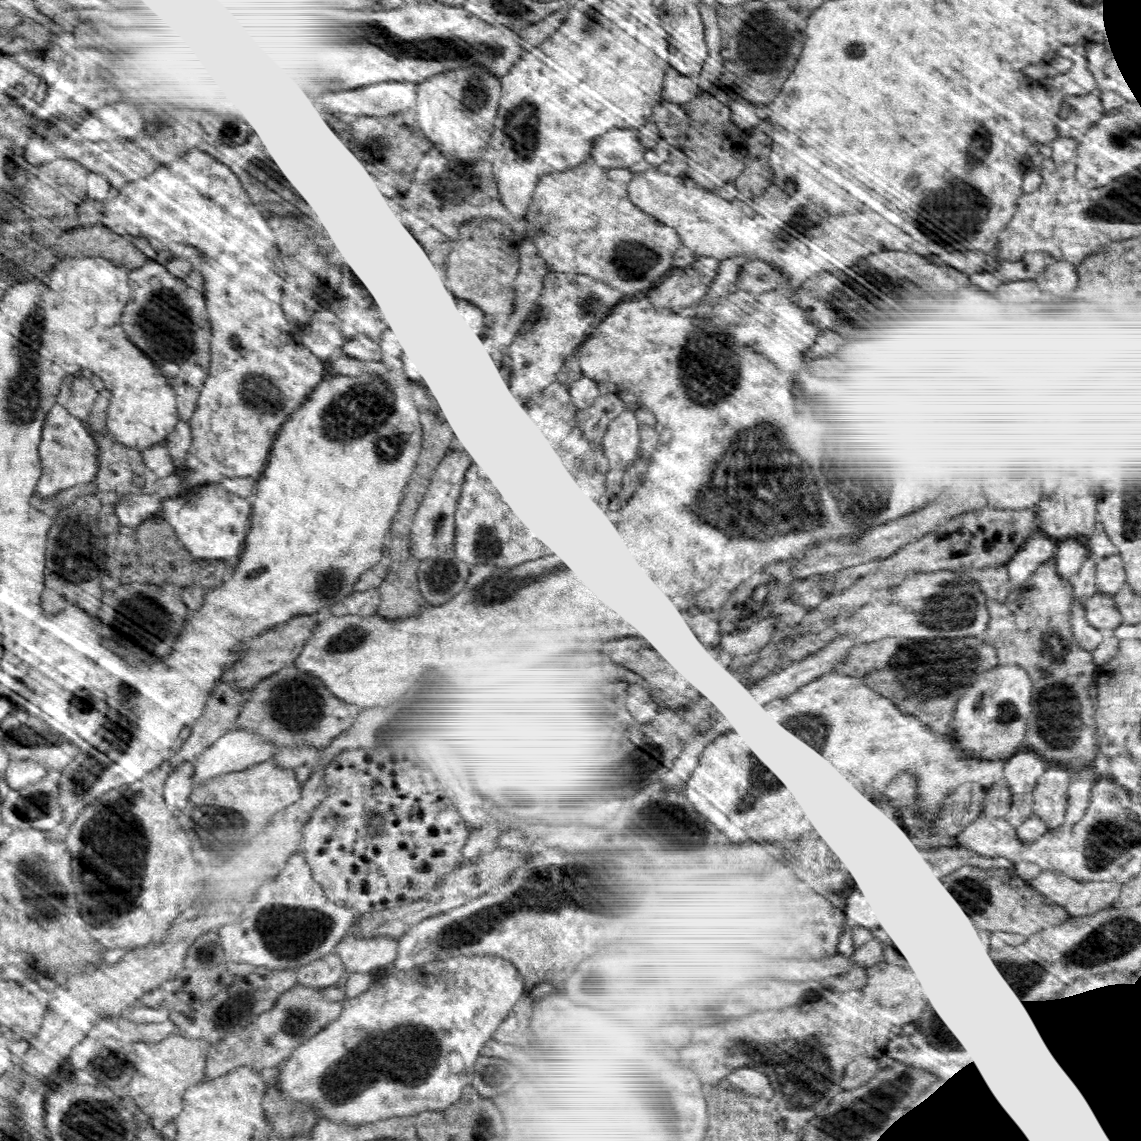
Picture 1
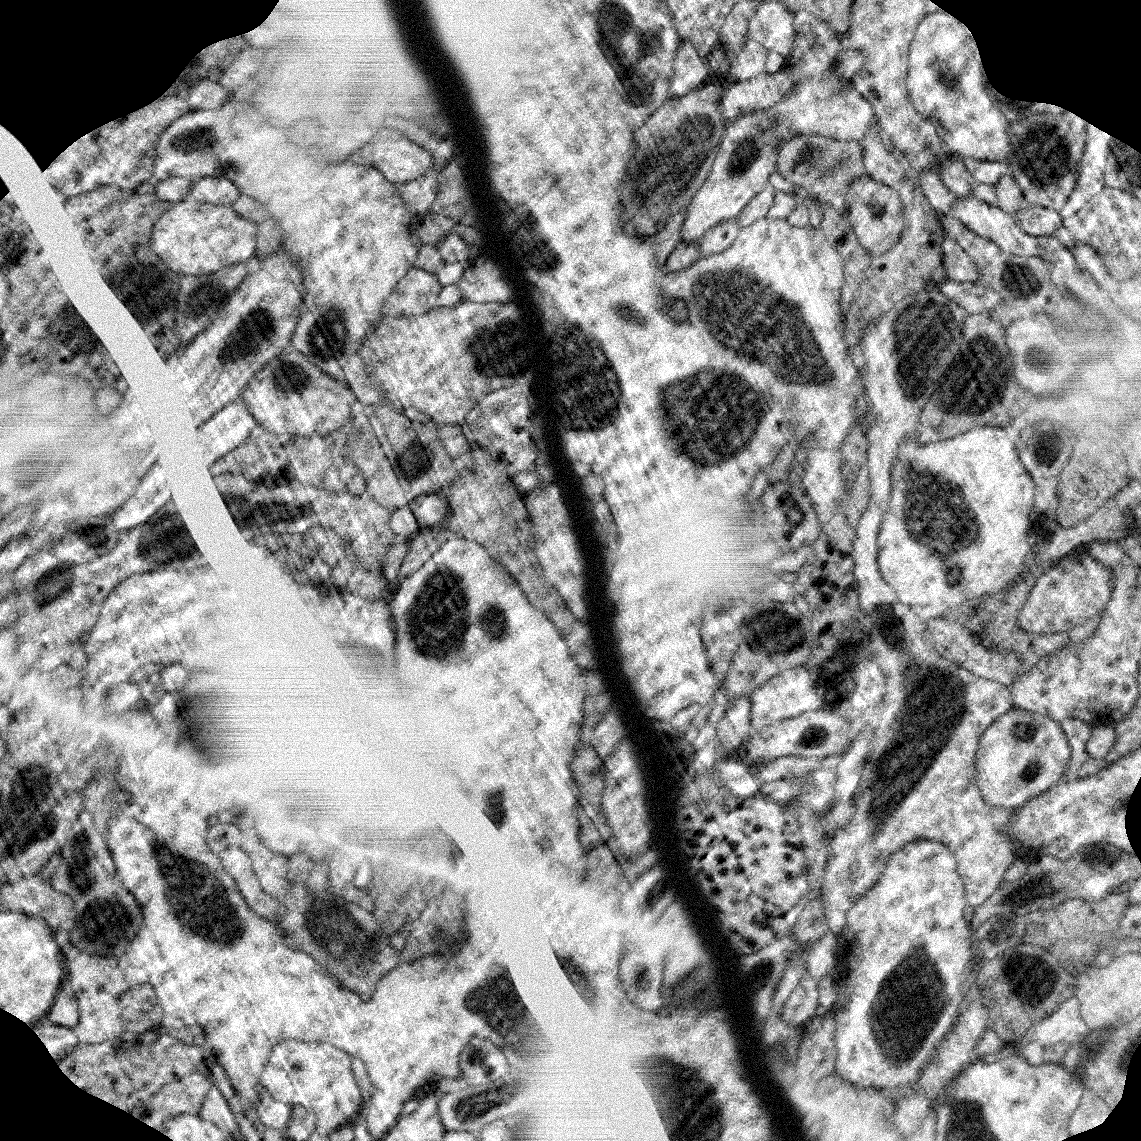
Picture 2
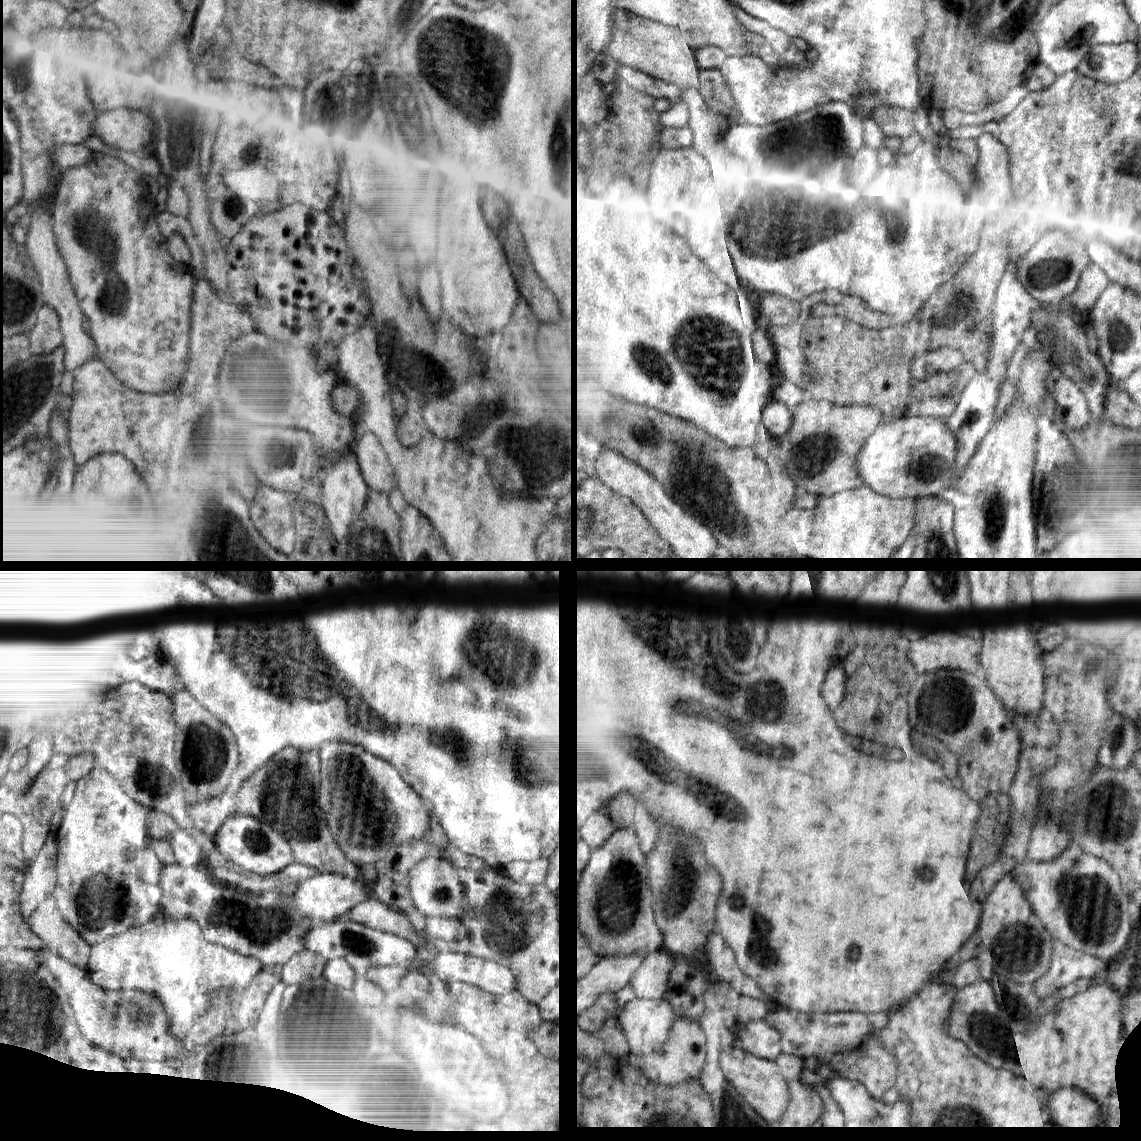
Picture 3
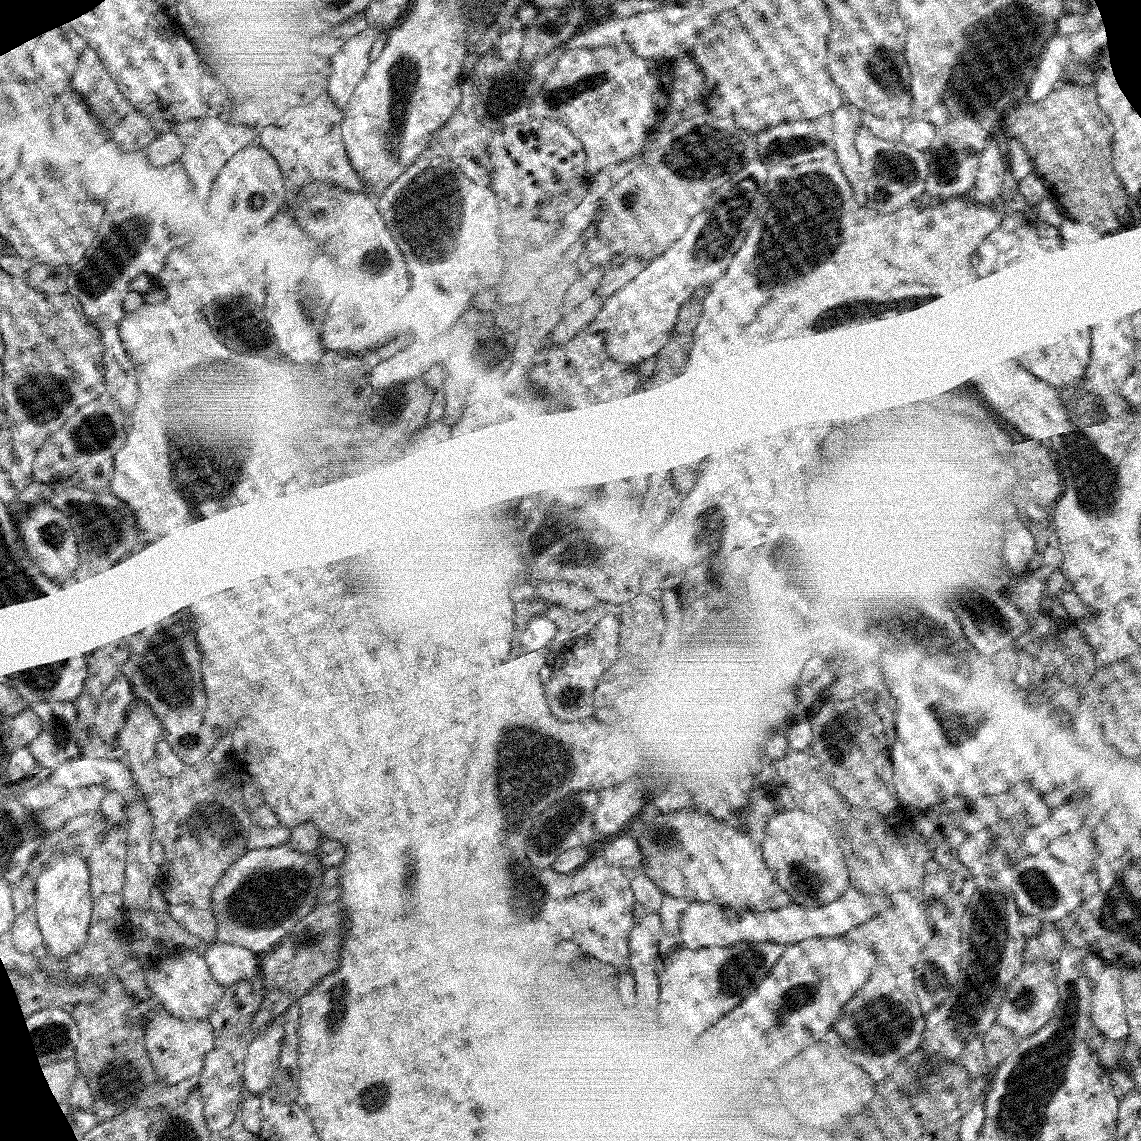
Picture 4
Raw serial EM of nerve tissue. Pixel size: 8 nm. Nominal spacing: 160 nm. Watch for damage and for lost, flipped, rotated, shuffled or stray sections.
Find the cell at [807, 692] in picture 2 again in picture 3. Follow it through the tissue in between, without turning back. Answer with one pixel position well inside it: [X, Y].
[344, 493]

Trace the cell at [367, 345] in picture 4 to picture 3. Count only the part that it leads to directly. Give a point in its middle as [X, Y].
[274, 515]

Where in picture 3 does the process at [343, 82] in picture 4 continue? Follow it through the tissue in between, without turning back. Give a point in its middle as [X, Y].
[79, 348]

